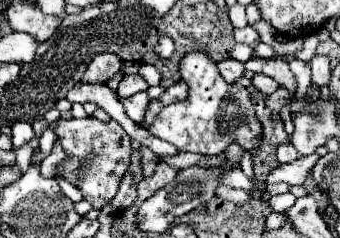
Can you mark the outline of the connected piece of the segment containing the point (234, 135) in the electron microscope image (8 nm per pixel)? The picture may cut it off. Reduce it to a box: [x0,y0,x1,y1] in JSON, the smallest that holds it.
[149,51,263,155]

